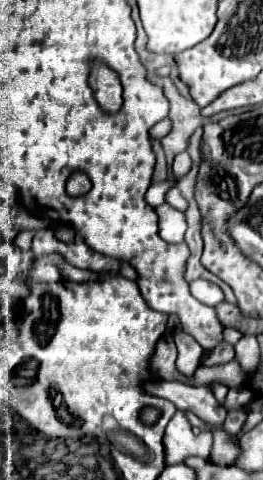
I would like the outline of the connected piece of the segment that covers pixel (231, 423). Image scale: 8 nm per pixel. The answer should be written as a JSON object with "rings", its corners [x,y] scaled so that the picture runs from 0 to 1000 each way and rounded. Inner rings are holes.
{"rings":[[[875,854],[852,877],[852,896],[878,904],[901,904],[932,883],[939,863],[928,854]]]}

